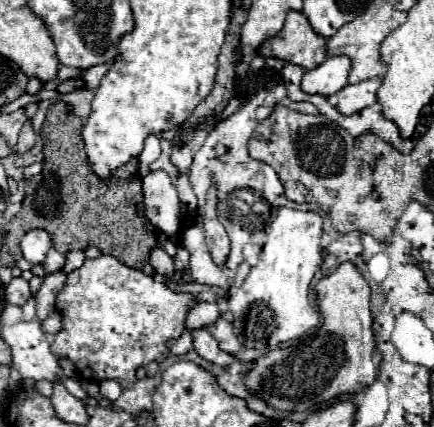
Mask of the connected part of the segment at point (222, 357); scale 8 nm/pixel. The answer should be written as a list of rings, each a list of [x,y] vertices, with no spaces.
[[[201,327],[201,329],[195,329],[193,331],[193,345],[195,345],[195,351],[209,363],[215,363],[215,365],[231,365],[235,363],[237,359],[225,351],[219,349],[217,341]]]

